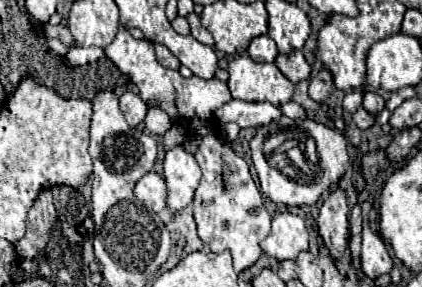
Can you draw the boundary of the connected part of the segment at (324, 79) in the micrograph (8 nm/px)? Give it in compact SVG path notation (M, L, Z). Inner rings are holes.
M321 69L311 81L309 81L309 97L317 103L323 103L333 89L333 79L327 69Z

